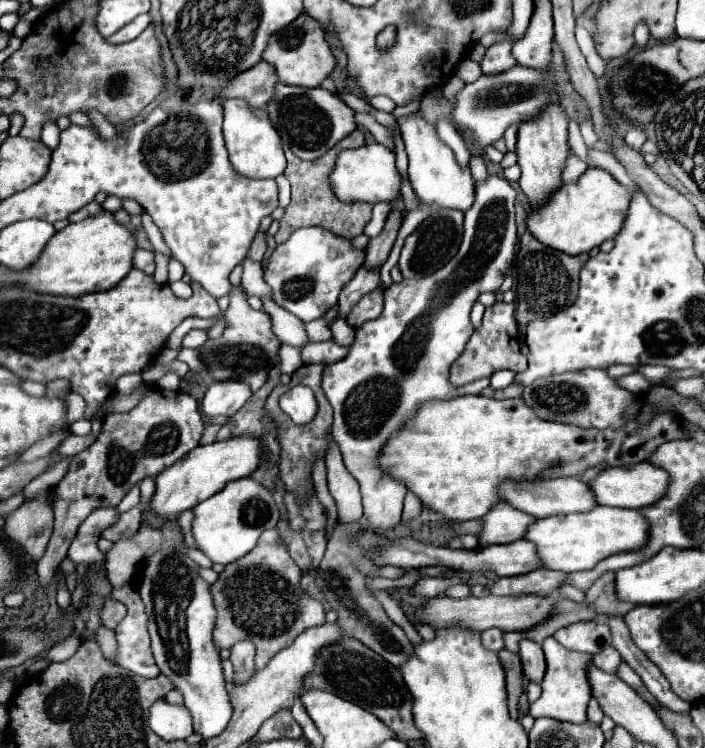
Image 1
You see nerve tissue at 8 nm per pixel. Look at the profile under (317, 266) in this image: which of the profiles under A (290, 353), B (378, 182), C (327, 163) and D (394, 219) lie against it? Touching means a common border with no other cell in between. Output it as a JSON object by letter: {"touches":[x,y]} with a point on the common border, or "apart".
{"A":"apart","B":"apart","C":{"touches":[319,226]},"D":{"touches":[364,257]}}

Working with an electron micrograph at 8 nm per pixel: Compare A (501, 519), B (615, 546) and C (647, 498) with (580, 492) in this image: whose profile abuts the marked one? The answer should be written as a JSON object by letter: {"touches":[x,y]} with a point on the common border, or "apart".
{"A":{"touches":[519,509]},"B":{"touches":[567,514]},"C":{"touches":[593,493]}}

